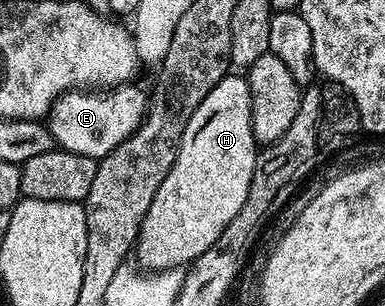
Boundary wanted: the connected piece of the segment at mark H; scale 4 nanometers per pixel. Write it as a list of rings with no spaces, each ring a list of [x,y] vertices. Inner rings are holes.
[[[228,73],[221,81],[217,81],[217,85],[213,85],[213,89],[209,89],[209,97],[205,97],[205,101],[201,101],[201,105],[197,105],[193,117],[189,117],[189,125],[185,125],[185,137],[181,137],[177,161],[173,161],[173,169],[169,169],[165,181],[161,181],[161,189],[157,189],[157,193],[153,197],[153,205],[149,205],[149,209],[145,213],[143,224],[139,230],[139,238],[133,248],[134,258],[139,258],[140,264],[138,263],[138,266],[144,272],[174,271],[186,268],[194,263],[197,257],[201,257],[201,253],[205,253],[205,249],[213,246],[217,241],[217,237],[221,237],[221,233],[225,233],[225,225],[229,225],[229,221],[233,221],[233,217],[237,217],[237,212],[241,210],[241,205],[245,205],[245,197],[249,197],[249,189],[251,188],[253,173],[255,172],[255,162],[259,160],[260,152],[257,150],[257,144],[253,137],[251,90],[246,78],[242,74],[235,74],[239,73]]]

